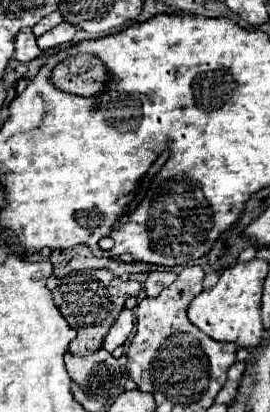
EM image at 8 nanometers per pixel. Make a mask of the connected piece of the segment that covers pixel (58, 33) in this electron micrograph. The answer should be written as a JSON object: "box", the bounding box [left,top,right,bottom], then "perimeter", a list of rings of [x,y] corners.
{"box":[37,23,75,51],"perimeter":[[[61,23],[57,25],[55,29],[51,29],[49,33],[37,37],[37,45],[47,51],[47,49],[53,49],[53,47],[59,47],[59,45],[67,45],[73,41],[73,35],[75,35],[75,27],[69,25],[69,23]]]}

